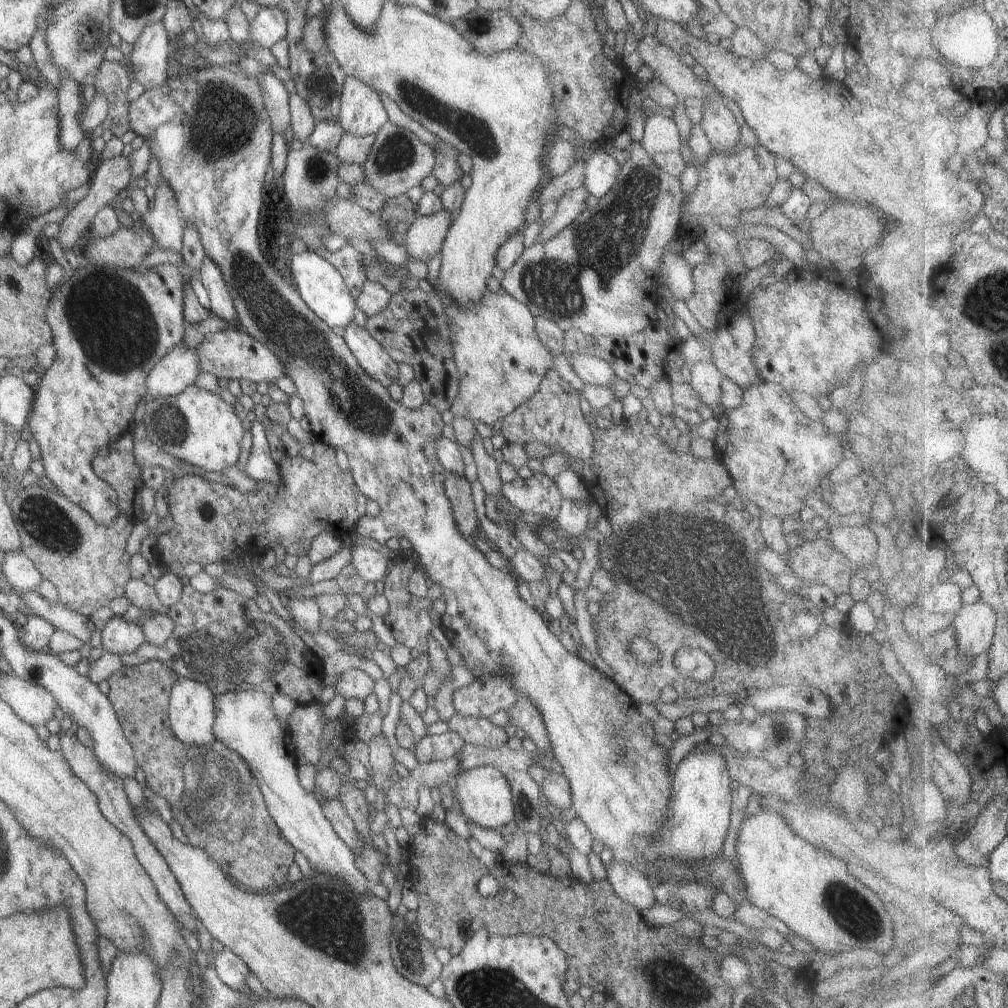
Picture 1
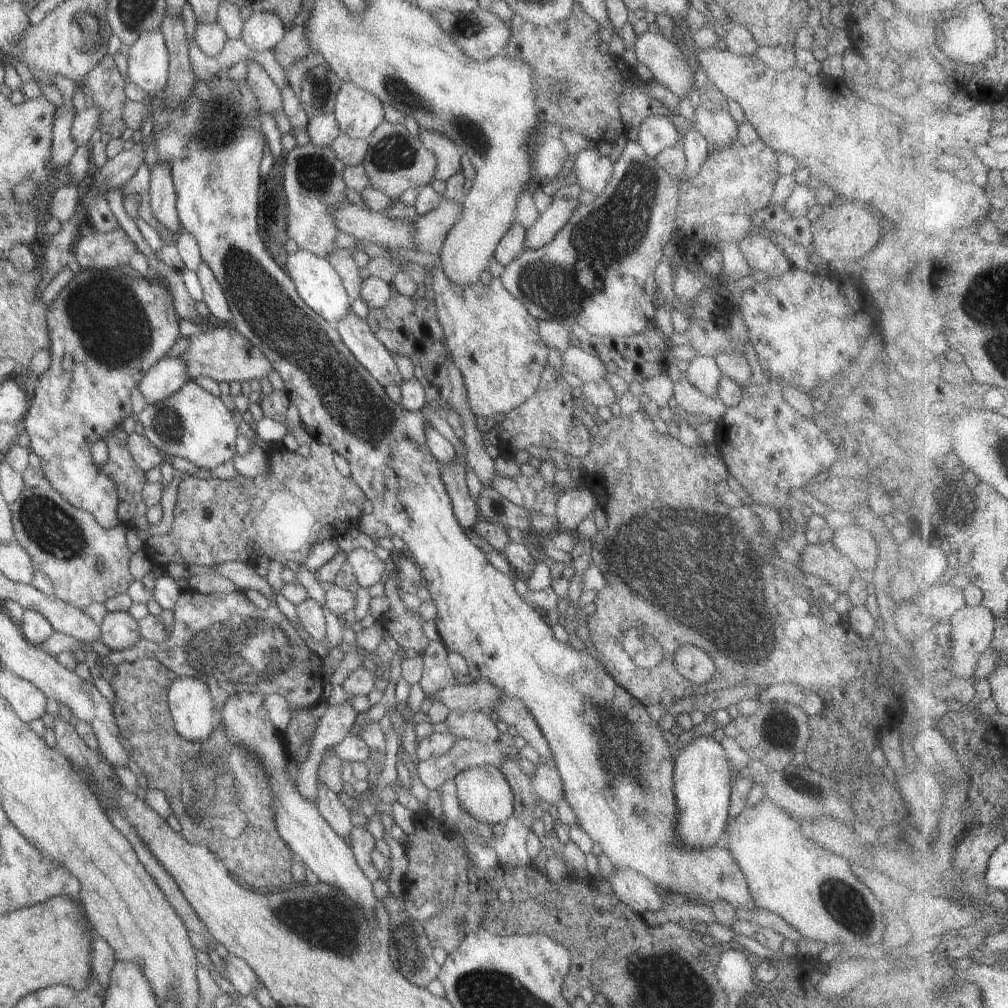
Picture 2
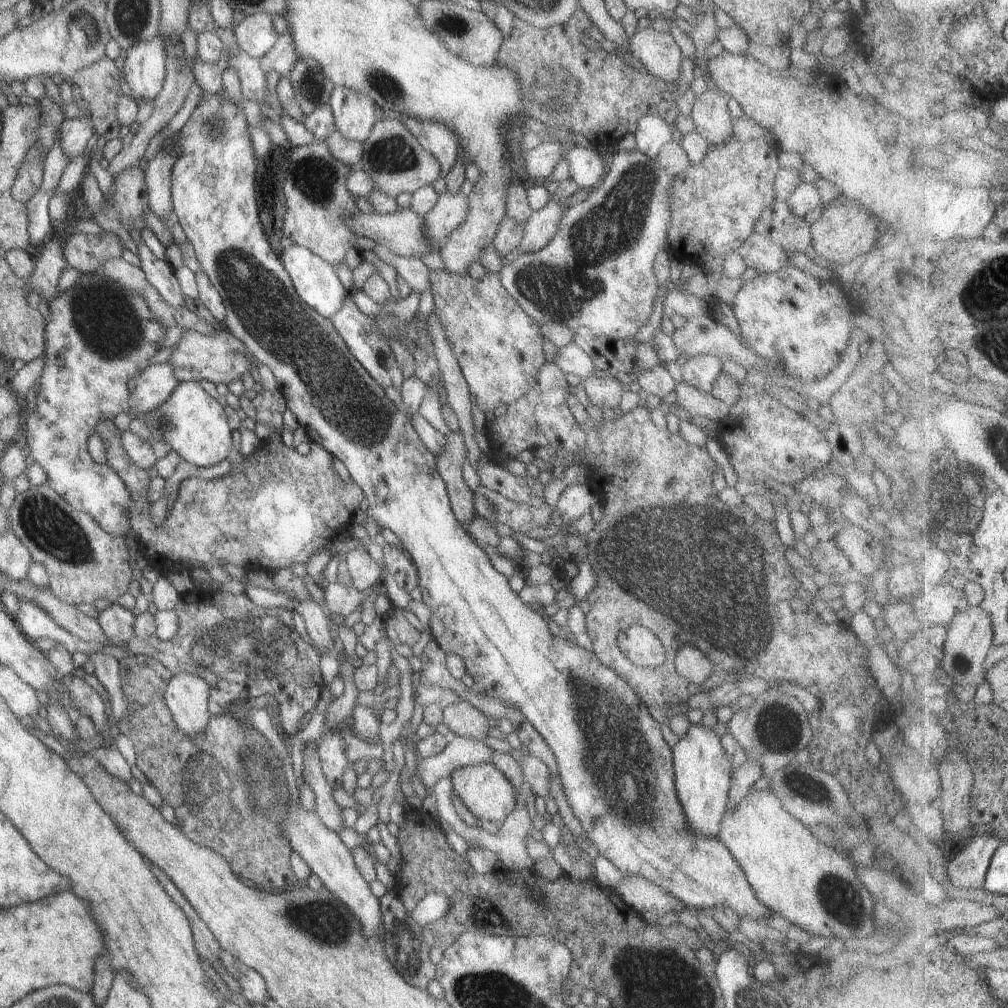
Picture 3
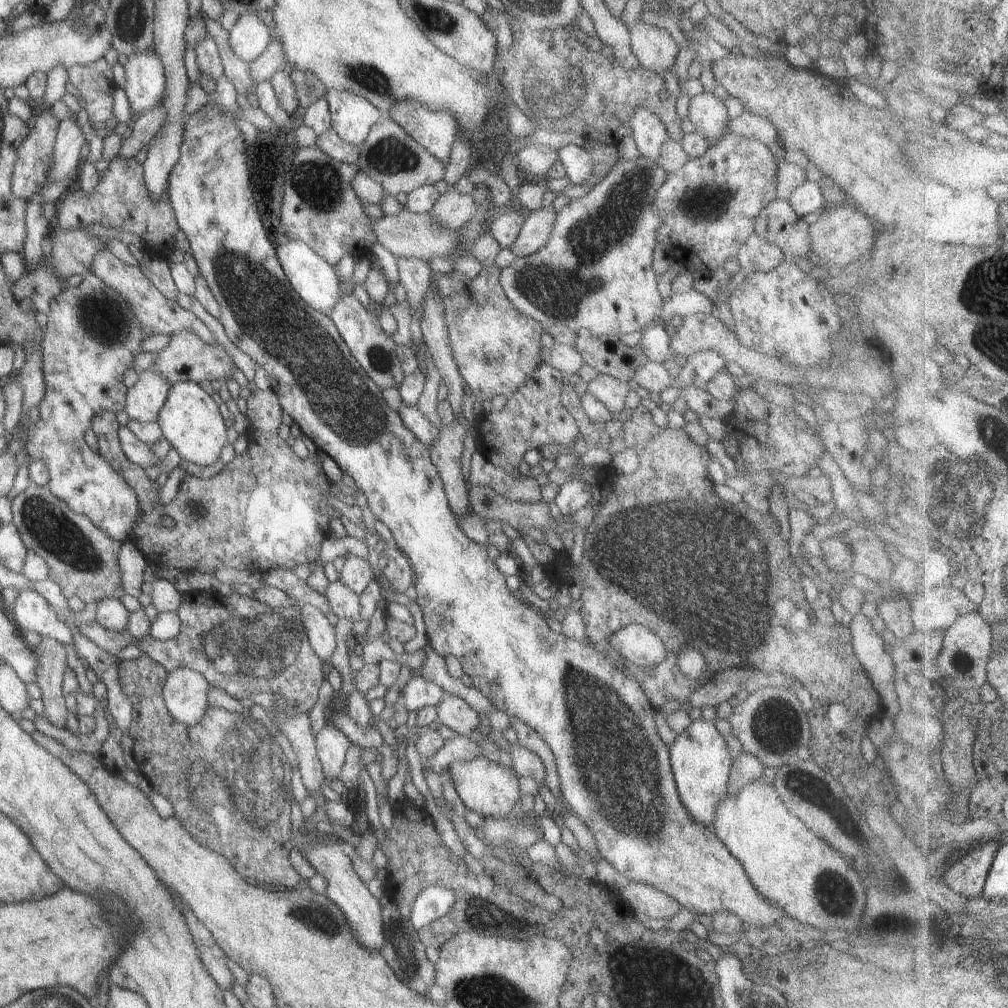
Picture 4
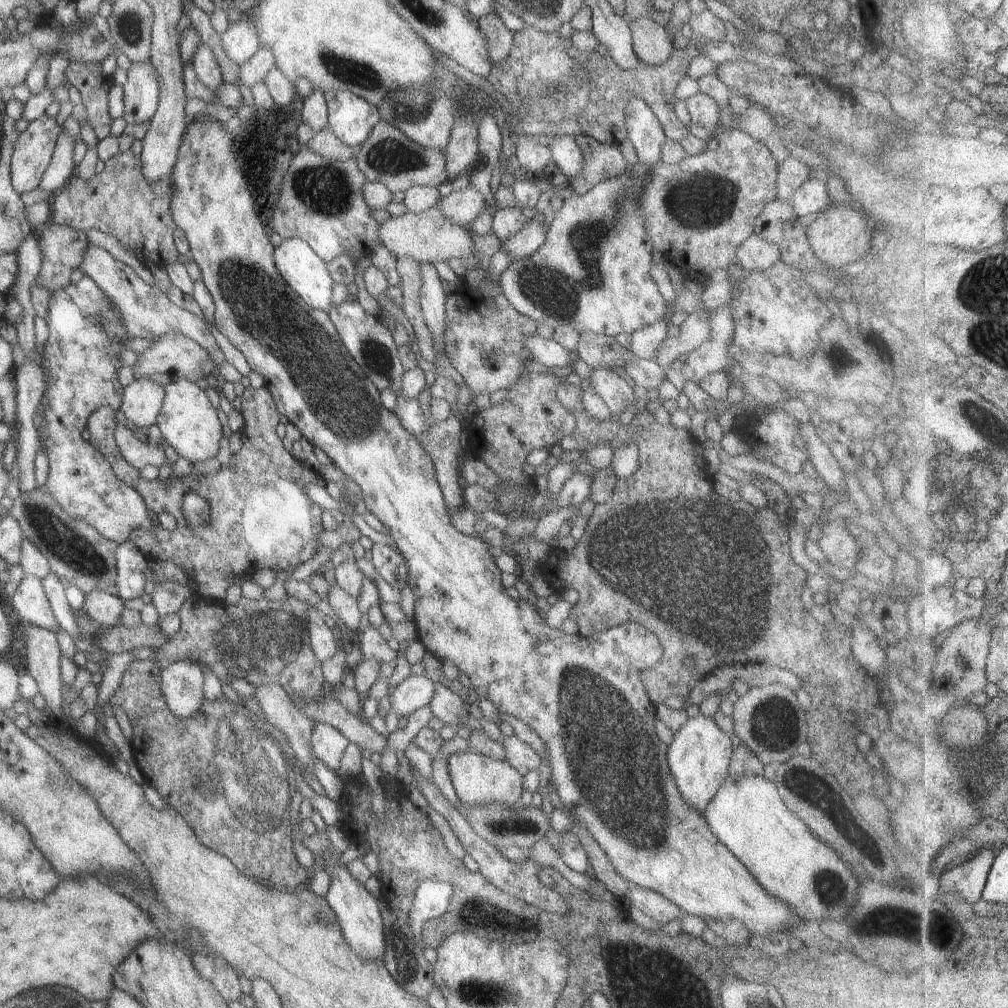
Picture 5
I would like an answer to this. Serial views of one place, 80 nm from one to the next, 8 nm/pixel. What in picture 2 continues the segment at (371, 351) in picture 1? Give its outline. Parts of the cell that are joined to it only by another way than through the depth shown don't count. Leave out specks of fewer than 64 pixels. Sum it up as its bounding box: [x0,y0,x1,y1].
[333,310,402,387]

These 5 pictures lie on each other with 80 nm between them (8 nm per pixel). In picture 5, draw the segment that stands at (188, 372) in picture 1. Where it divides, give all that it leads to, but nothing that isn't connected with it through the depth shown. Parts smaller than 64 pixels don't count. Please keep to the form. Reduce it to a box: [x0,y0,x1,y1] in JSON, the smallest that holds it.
[118,378,163,428]

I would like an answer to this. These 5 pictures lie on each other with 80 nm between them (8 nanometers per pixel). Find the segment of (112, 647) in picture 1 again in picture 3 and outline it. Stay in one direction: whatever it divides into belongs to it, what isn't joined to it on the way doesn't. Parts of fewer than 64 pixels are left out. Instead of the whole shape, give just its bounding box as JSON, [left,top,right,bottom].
[96,603,135,648]

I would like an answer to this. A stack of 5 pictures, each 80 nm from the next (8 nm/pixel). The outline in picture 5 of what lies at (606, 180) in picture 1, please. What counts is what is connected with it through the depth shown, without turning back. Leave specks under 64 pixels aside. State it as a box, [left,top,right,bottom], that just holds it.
[546,134,583,179]

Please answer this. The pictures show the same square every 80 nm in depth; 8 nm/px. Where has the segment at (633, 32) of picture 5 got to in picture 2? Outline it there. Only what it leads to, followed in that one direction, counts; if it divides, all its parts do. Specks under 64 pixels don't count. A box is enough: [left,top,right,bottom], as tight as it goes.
[632,31,695,99]

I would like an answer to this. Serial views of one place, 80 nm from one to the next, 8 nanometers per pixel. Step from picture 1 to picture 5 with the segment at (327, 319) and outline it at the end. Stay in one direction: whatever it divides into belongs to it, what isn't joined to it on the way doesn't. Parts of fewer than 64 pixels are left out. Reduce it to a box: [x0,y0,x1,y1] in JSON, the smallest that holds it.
[272,237,334,311]

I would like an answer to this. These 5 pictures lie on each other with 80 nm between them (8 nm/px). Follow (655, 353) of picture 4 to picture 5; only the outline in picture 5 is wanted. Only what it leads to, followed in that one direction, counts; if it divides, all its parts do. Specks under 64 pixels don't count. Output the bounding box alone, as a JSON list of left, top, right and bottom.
[629,318,667,359]

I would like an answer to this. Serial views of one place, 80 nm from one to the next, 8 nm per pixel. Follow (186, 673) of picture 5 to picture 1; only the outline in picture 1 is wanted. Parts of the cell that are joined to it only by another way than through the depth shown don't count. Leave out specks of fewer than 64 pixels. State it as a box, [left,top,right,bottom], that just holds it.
[168,677,216,747]

